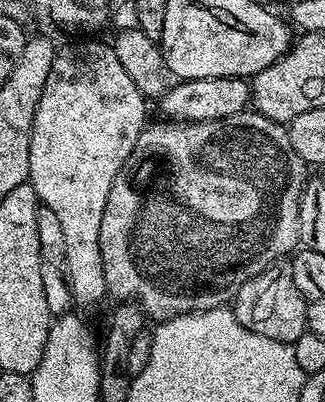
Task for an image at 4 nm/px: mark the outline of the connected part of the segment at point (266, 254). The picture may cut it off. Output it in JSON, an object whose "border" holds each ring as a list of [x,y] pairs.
{"border":[[[234,118],[231,120],[208,120],[191,124],[188,122],[150,123],[139,134],[135,142],[131,160],[135,165],[145,164],[152,156],[161,159],[161,176],[150,182],[149,188],[136,188],[129,181],[128,171],[123,170],[115,178],[111,186],[111,194],[107,194],[107,206],[103,206],[103,222],[99,222],[99,254],[103,258],[103,278],[105,291],[117,302],[135,302],[153,322],[164,322],[192,312],[202,312],[212,308],[226,307],[233,297],[251,278],[255,278],[265,268],[284,261],[298,247],[301,239],[301,192],[307,179],[307,165],[291,146],[291,138],[286,125],[277,124],[274,120],[264,118]]]}

